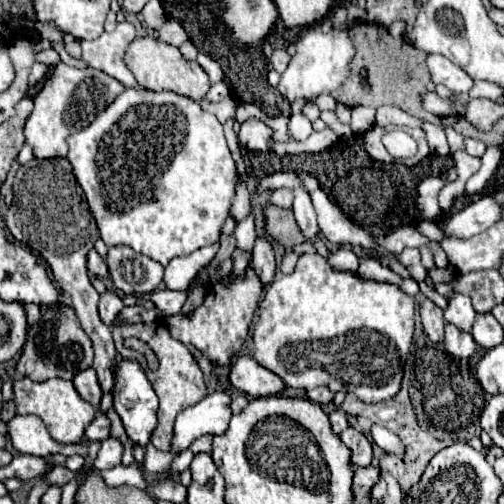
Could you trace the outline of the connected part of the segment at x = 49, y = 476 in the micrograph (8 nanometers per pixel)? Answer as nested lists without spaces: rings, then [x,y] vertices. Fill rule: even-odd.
[[[56,465],[56,467],[52,467],[48,473],[44,473],[44,481],[52,487],[52,485],[58,485],[58,487],[62,487],[62,485],[66,485],[68,481],[72,481],[74,479],[74,473],[70,471],[70,469],[66,469],[64,465]]]

